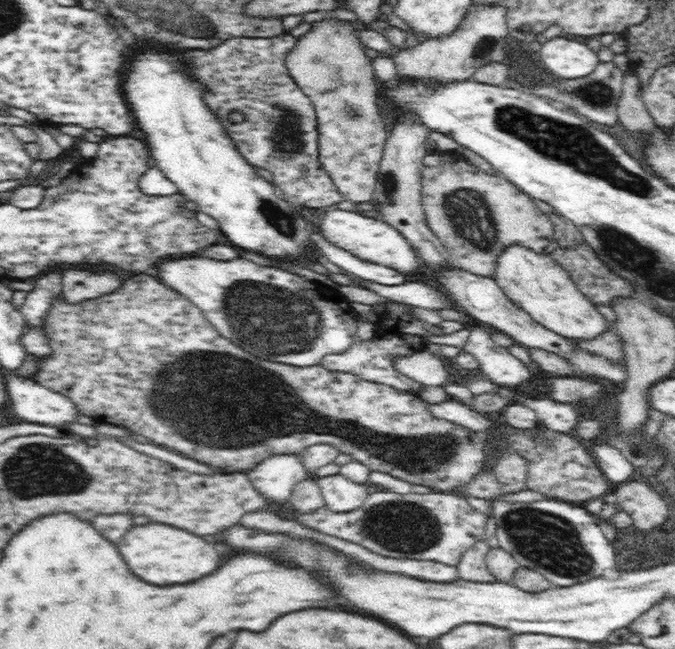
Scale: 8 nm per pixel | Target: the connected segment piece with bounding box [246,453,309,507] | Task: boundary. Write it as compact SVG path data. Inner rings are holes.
M301 454L272 455L246 472L254 488L268 503L282 507L292 495L294 486L307 478Z

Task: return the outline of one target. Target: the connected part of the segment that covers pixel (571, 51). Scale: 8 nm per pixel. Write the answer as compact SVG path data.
M555 37L541 44L542 62L560 78L588 76L600 63L589 45L565 37Z

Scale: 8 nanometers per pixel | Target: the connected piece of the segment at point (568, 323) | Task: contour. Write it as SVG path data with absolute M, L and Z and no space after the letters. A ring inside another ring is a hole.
M515 243L514 246L507 247L498 256L498 266L495 267L495 275L492 278L496 284L500 285L508 299L525 310L538 324L545 326L557 335L576 340L588 340L588 338L598 336L600 332L604 332L606 328L611 326L611 322L598 313L594 307L594 302L577 287L568 272L548 253L538 254L522 244Z

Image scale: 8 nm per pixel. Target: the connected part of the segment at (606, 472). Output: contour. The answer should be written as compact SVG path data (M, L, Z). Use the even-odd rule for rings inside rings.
M592 444L590 451L603 476L614 486L626 483L632 476L634 466L624 458L620 450L606 444Z

